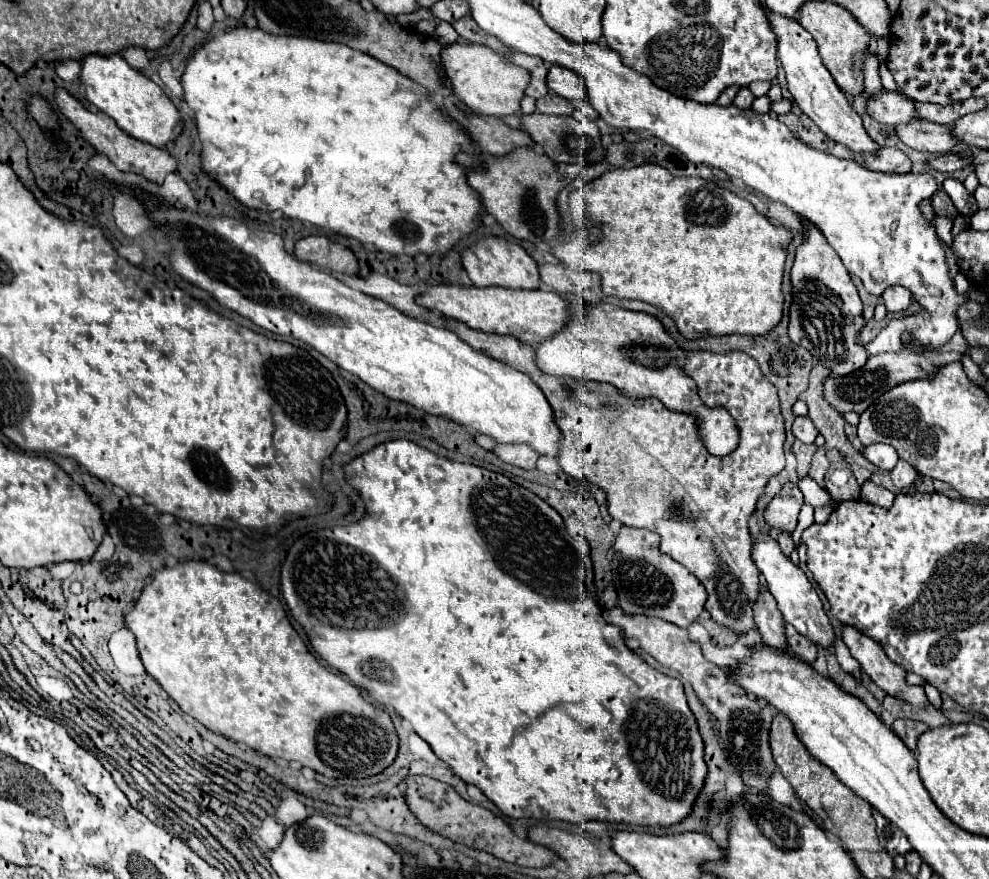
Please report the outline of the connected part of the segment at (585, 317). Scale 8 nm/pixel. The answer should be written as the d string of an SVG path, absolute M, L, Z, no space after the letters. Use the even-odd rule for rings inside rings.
M567 294L565 298L571 302L575 318L569 320L561 332L557 332L553 338L545 340L543 344L539 344L535 348L537 364L543 372L547 372L551 376L569 376L581 384L607 382L607 384L613 384L613 388L617 388L623 396L633 396L633 398L651 398L653 396L653 398L661 400L663 406L671 412L691 414L695 418L697 436L701 438L707 452L711 452L713 456L727 456L737 448L739 428L737 428L733 416L725 408L719 408L719 406L709 408L701 402L695 380L691 380L691 376L685 372L687 352L667 334L661 320L657 320L655 316L645 314L645 312L631 312L631 310L607 306L607 304L587 304L583 298L579 300L579 296L575 296L575 294Z

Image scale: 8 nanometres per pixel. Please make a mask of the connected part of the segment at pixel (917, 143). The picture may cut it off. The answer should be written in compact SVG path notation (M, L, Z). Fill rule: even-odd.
M913 120L913 124L901 124L897 126L897 136L901 142L915 150L925 150L925 152L951 152L959 140L953 136L951 126L927 122L927 120Z

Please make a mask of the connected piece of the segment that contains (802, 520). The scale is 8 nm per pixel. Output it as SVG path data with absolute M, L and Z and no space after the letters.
M805 504L803 508L801 508L801 514L798 517L797 526L792 533L792 538L794 542L794 546L797 549L801 543L801 534L803 530L807 528L807 526L811 526L815 522L815 518L813 518L813 506L811 504Z

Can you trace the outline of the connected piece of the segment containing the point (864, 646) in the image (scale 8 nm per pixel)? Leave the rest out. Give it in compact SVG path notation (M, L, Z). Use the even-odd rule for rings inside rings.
M845 626L841 636L851 656L861 664L863 672L889 696L899 698L905 704L911 704L915 708L929 706L923 686L909 686L905 680L905 674L907 674L905 668L895 662L889 662L887 654L875 640L867 638L865 634L857 632L851 626Z

